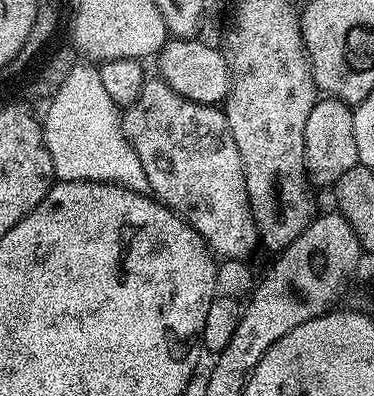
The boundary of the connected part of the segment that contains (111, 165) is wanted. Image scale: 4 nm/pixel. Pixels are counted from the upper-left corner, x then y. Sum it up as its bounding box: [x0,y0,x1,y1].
[41,62,149,192]

